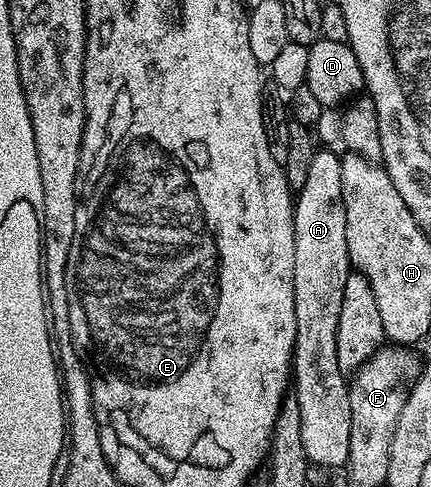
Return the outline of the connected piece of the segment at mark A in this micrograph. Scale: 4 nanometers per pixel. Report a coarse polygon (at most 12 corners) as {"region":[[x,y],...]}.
{"region":[[315,151],[295,199],[292,394],[308,462],[352,440],[336,360],[352,267],[342,162]]}

